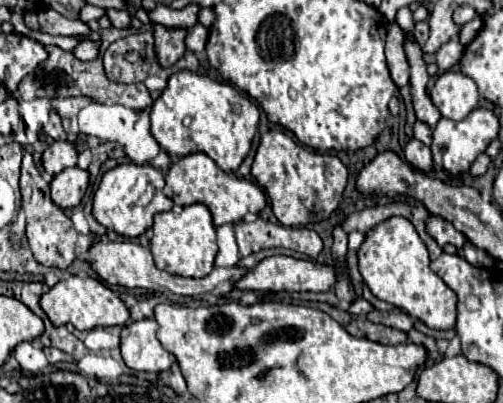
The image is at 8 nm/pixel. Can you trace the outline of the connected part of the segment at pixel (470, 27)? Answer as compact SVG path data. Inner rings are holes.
M475 17L475 19L469 21L467 25L463 25L461 31L459 31L459 41L461 41L463 45L467 45L467 43L477 35L477 31L481 29L481 25L483 25L483 19L481 19L481 17Z

